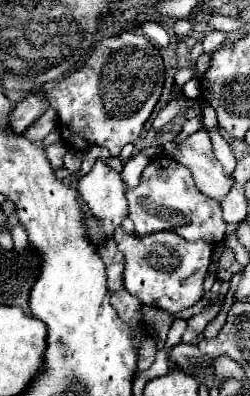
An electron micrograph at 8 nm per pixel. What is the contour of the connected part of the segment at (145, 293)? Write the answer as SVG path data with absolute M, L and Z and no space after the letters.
M116 228L114 242L124 254L124 288L146 306L156 306L168 314L180 314L182 310L194 306L202 294L202 282L206 278L208 266L212 262L212 246L204 240L186 242L174 232L160 232L148 238L138 238Z

